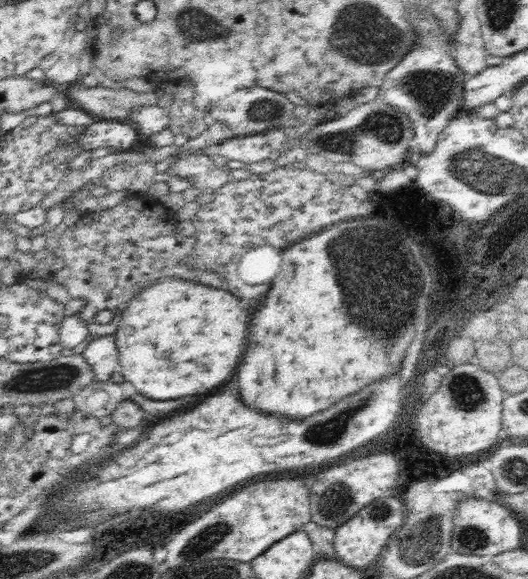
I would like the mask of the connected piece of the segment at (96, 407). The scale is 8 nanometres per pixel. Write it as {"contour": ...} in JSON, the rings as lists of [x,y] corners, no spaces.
{"contour":[[[94,381],[81,388],[74,396],[75,410],[87,412],[89,416],[107,421],[110,415],[129,394],[122,392],[122,384],[112,381]]]}

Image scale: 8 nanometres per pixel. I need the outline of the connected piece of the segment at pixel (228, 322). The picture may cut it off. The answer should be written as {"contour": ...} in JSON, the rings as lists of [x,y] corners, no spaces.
{"contour":[[[170,276],[152,282],[145,288],[145,292],[138,294],[137,300],[129,302],[128,308],[121,314],[120,327],[115,333],[124,378],[152,400],[176,400],[190,396],[192,390],[196,396],[228,380],[246,350],[250,320],[246,310],[240,306],[240,300],[230,292],[196,282],[168,278]]]}

